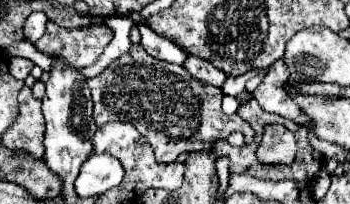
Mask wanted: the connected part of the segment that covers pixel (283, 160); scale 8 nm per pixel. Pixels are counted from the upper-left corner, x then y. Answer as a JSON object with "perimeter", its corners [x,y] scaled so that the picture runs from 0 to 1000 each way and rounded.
{"perimeter":[[[803,608],[757,618],[751,686],[734,725],[734,775],[751,804],[831,804],[843,775],[843,657]]]}

